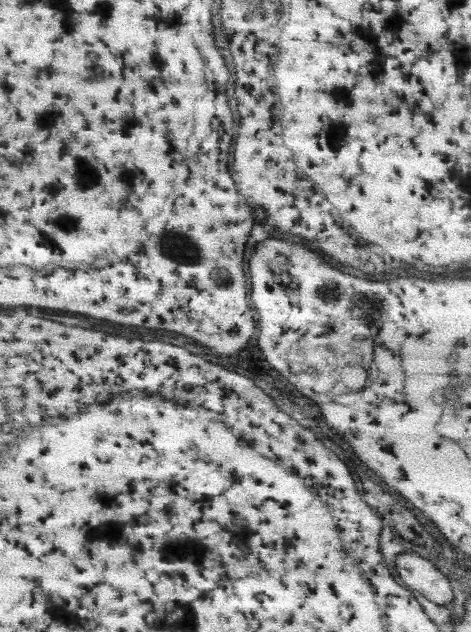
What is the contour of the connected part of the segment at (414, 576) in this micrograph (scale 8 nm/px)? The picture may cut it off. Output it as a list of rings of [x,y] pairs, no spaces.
[[[403,552],[399,554],[395,564],[399,578],[403,578],[407,586],[419,590],[431,602],[440,605],[454,603],[455,594],[451,582],[447,580],[447,576],[443,576],[441,570],[435,568],[435,564],[431,564],[423,556],[415,552]]]

